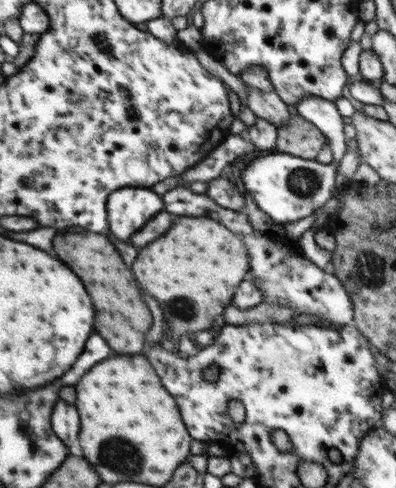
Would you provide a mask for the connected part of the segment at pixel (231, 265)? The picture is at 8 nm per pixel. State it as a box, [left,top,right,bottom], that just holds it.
[134,218,250,342]

